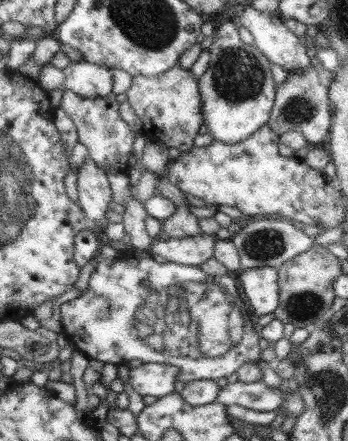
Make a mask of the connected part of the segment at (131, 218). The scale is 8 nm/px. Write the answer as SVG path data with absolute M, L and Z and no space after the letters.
M131 196L131 198L124 204L125 210L123 212L123 226L125 227L125 234L129 236L131 242L130 247L149 251L153 240L147 233L145 227L145 218L148 212L140 200Z

